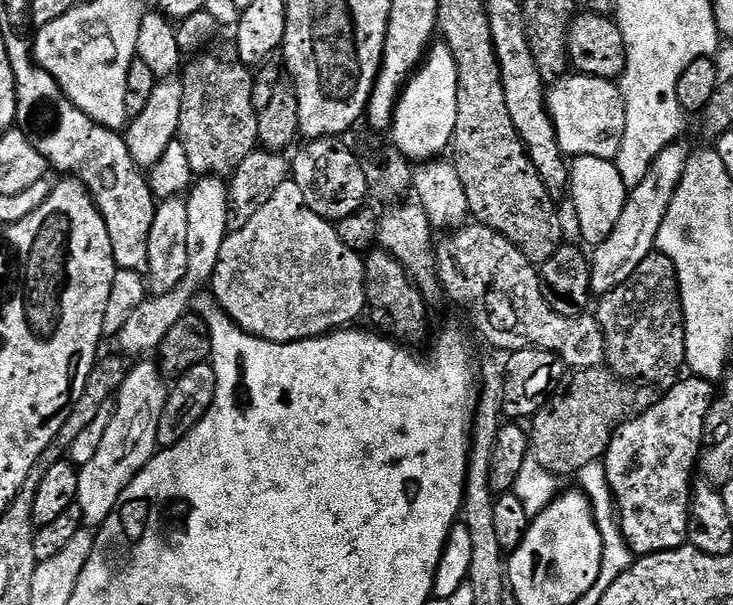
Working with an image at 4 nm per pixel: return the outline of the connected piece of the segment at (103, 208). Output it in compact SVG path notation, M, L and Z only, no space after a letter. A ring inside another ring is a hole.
M20 34L7 35L6 50L14 71L18 110L16 124L23 132L27 143L34 149L35 155L49 169L57 168L69 177L81 180L88 188L92 201L106 222L106 234L110 234L110 250L114 250L114 262L119 270L130 270L141 274L148 271L148 248L150 247L150 230L154 226L154 214L158 200L152 194L145 173L135 164L127 149L125 137L119 131L103 128L94 122L64 96L58 82L44 68L39 68L33 59L33 45L23 40Z

